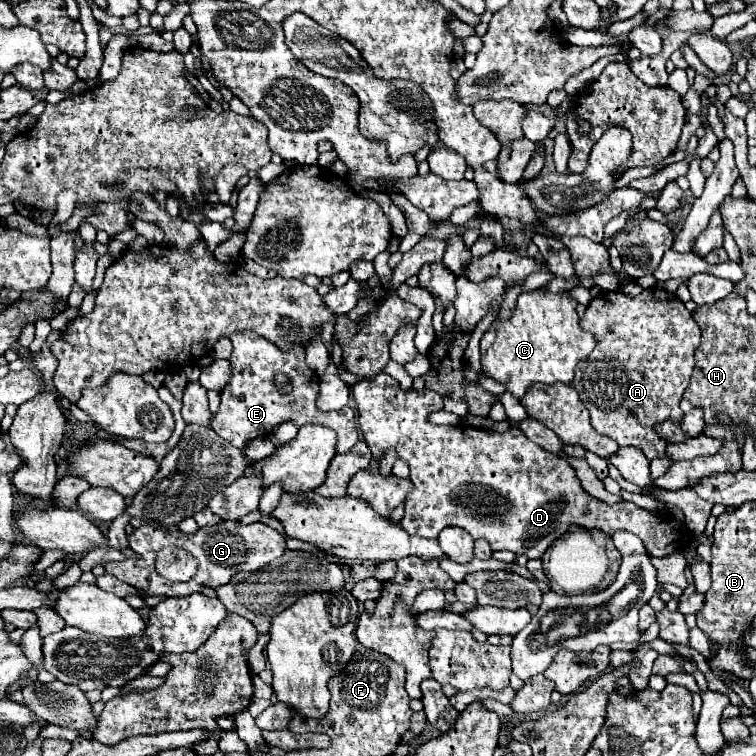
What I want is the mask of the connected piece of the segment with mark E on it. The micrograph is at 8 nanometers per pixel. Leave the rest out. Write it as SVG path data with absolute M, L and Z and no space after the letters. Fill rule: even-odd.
M239 331L229 335L233 343L233 353L229 357L231 363L231 379L221 391L221 405L211 421L211 429L229 441L235 447L245 447L249 439L269 435L279 423L293 421L295 425L309 425L321 423L333 427L337 433L337 453L349 451L359 441L359 431L355 423L355 413L351 407L343 407L341 411L321 413L317 409L317 395L319 395L319 379L315 371L305 365L305 347L295 345L291 351L283 351L275 343L267 341L265 337L253 331ZM283 373L289 377L291 391L283 393L275 385L275 375Z

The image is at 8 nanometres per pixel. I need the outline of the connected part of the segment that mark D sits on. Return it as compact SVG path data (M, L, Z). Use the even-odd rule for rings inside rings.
M379 373L377 377L363 379L353 387L353 397L357 401L359 411L359 427L363 433L363 441L369 445L375 459L383 459L389 447L397 449L397 455L409 463L411 469L411 483L413 491L407 493L405 499L405 517L401 519L403 529L409 535L419 535L427 539L437 539L443 527L455 525L469 531L475 539L487 539L493 551L513 551L515 555L527 555L529 559L539 559L549 543L563 537L573 525L583 529L601 529L605 535L613 535L615 531L629 531L641 537L651 557L667 557L671 553L683 551L691 539L687 539L685 523L673 517L657 519L655 513L645 511L633 503L617 503L605 505L603 501L591 497L579 483L573 467L559 459L555 453L549 453L535 443L529 443L517 427L511 427L507 433L485 433L475 427L447 427L447 425L433 425L427 421L427 415L433 411L443 409L441 395L433 393L431 389L421 391L407 391L403 393L399 383ZM501 499L503 505L489 505L489 501Z

